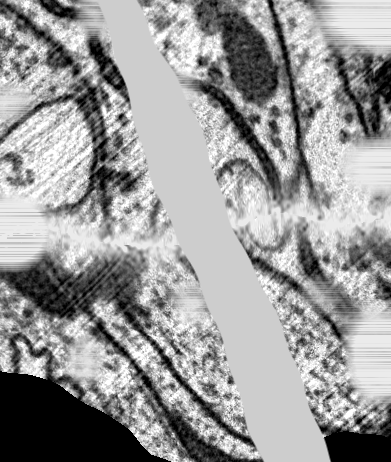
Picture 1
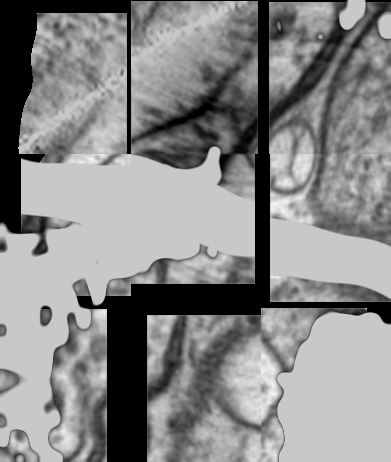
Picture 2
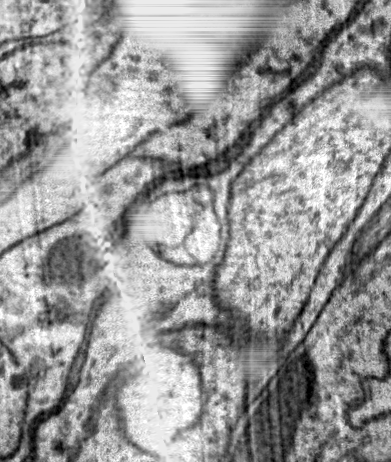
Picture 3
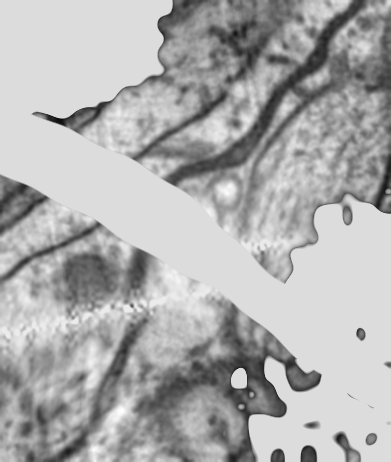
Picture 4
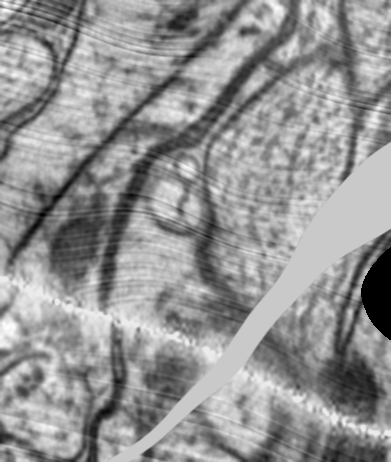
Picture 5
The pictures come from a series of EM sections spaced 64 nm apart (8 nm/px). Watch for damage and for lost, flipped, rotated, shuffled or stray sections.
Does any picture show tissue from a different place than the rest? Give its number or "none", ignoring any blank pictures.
none

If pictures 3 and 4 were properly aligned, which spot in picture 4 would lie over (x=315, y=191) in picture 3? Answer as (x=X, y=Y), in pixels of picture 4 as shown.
(x=336, y=169)

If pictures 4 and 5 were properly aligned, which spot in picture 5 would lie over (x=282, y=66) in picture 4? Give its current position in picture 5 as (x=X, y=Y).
(x=254, y=37)

